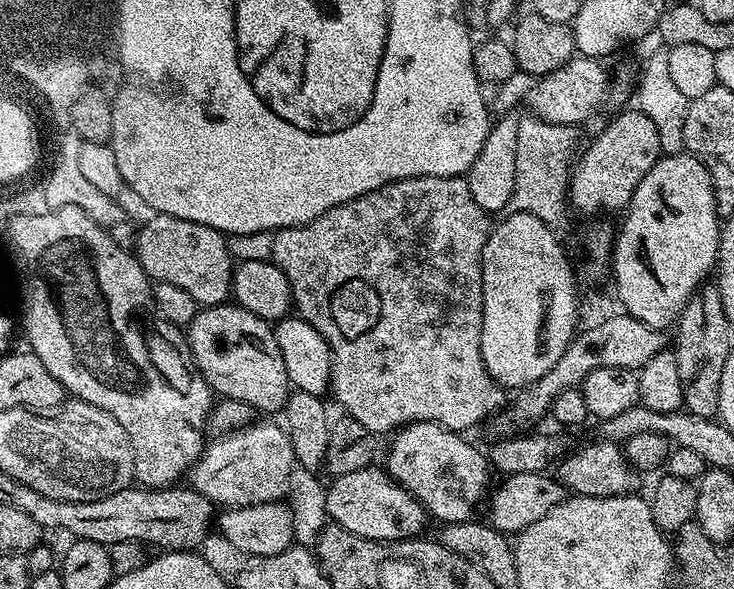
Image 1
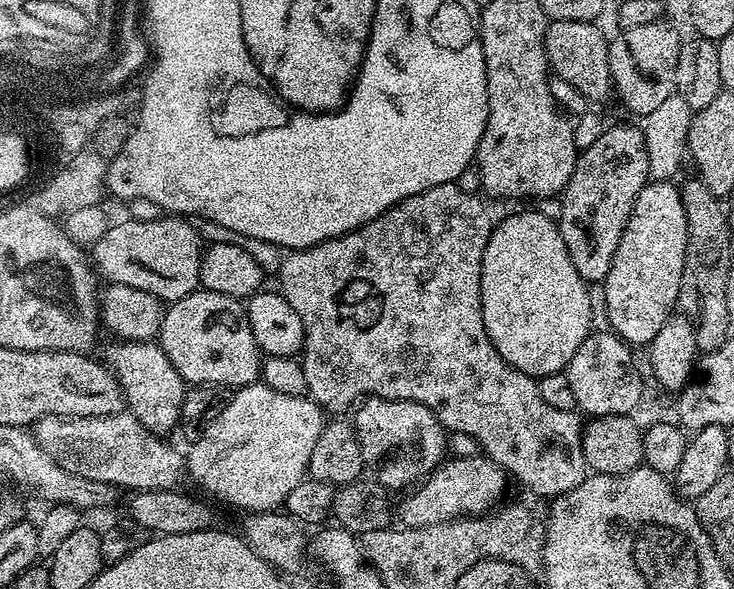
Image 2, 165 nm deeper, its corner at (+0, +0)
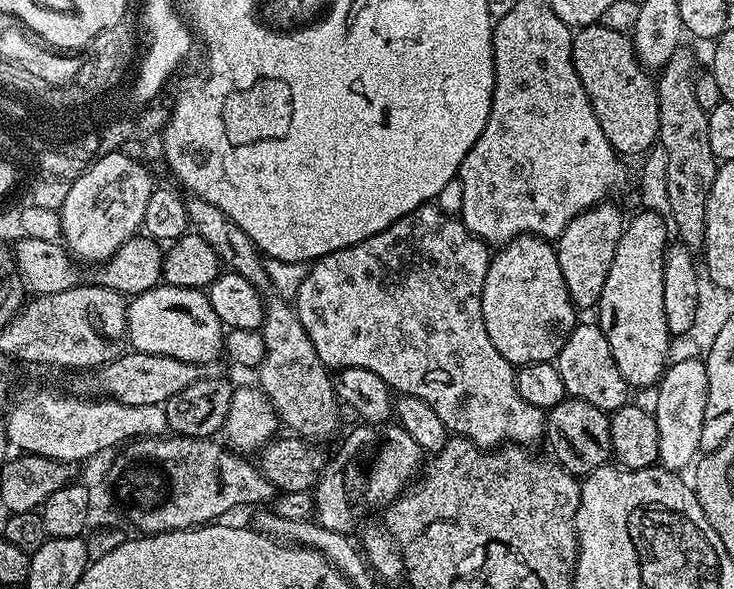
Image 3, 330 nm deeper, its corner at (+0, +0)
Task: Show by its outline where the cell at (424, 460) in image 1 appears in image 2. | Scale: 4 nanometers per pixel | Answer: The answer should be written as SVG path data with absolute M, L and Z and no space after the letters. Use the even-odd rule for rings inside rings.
M369 396L359 401L355 412L354 427L364 467L386 489L411 489L444 463L448 452L448 432L426 406L409 400Z

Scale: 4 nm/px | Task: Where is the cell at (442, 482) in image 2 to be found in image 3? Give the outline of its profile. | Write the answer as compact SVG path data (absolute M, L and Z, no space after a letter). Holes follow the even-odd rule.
M364 422L359 426L361 428L354 429L341 442L336 457L325 463L324 472L314 489L314 519L326 530L351 533L351 528L359 522L360 515L367 508L387 508L421 475L426 460L418 442L414 442L414 438L410 438L399 424Z

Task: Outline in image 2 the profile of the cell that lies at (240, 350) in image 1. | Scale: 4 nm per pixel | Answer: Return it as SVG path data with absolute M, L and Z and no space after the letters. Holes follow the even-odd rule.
M197 290L186 298L171 301L164 309L158 343L166 358L174 362L174 370L189 385L214 384L235 390L261 379L262 353L254 340L254 330L250 330L245 305L237 297Z

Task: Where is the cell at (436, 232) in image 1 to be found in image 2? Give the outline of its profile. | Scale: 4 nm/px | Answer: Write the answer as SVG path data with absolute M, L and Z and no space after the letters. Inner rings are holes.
M459 183L439 184L425 192L414 194L405 200L399 200L390 210L386 210L378 218L366 222L362 227L347 232L345 236L335 236L313 248L297 248L289 251L281 259L278 279L280 295L294 306L298 318L302 318L304 327L304 351L302 363L304 365L307 395L311 400L320 405L328 414L344 414L348 407L351 409L357 402L369 396L381 396L387 400L409 400L426 406L436 415L445 429L470 434L479 442L483 455L490 457L499 468L509 473L513 481L516 480L528 492L536 496L555 498L574 490L589 475L590 469L584 451L582 438L584 429L582 420L576 412L554 410L547 402L542 402L542 394L538 394L536 380L519 372L510 366L494 350L490 338L484 329L482 318L482 254L486 254L486 242L490 238L494 227L494 220L488 217L488 208L472 192L459 188Z

